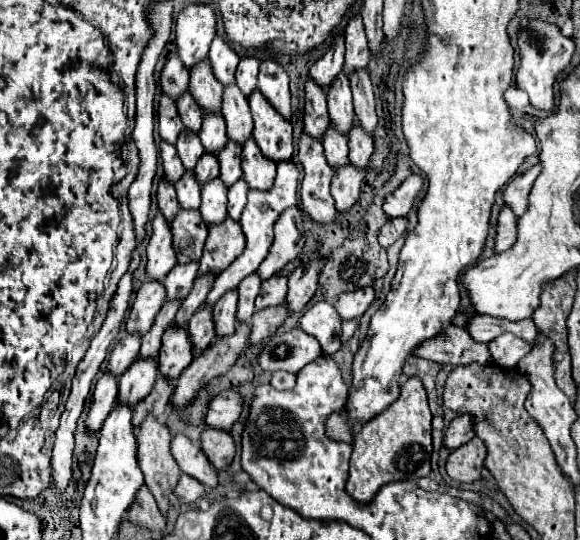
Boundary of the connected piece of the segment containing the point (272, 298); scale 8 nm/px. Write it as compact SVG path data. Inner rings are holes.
M272 276L270 280L262 282L260 294L256 298L256 310L280 306L284 304L284 298L286 298L286 276Z

